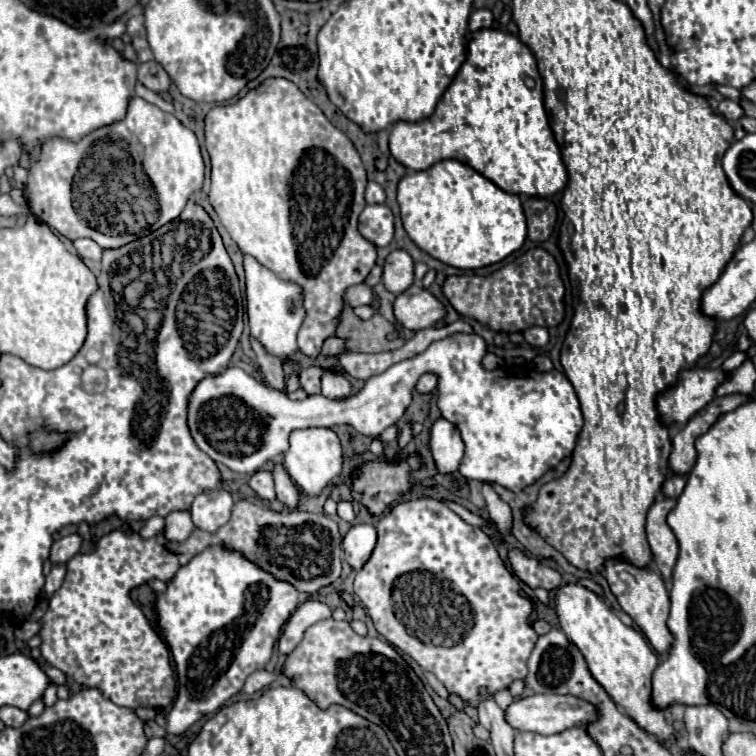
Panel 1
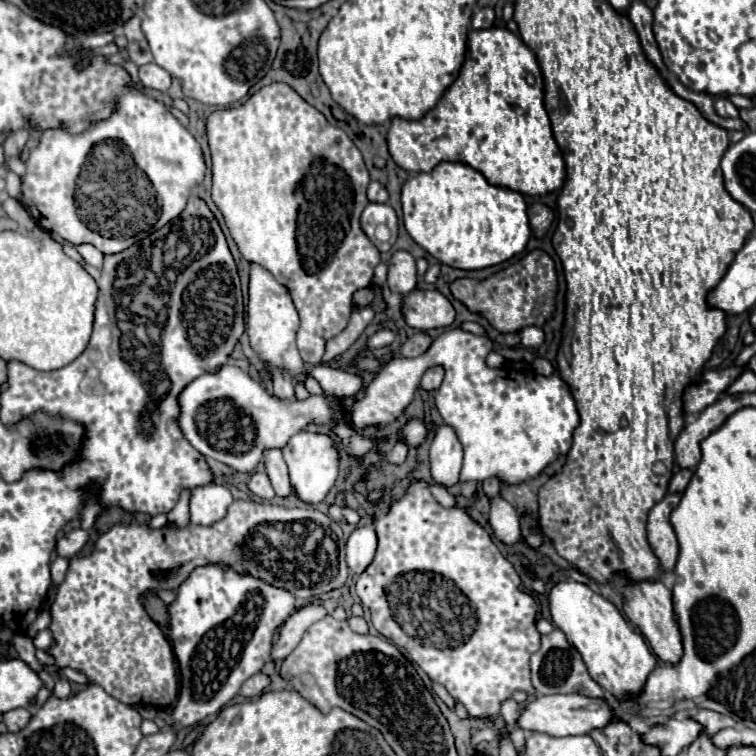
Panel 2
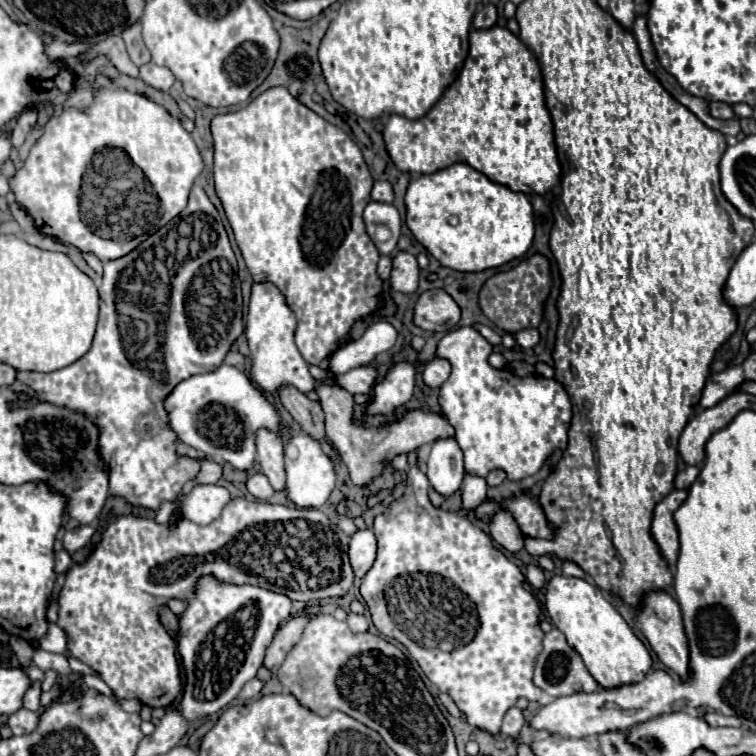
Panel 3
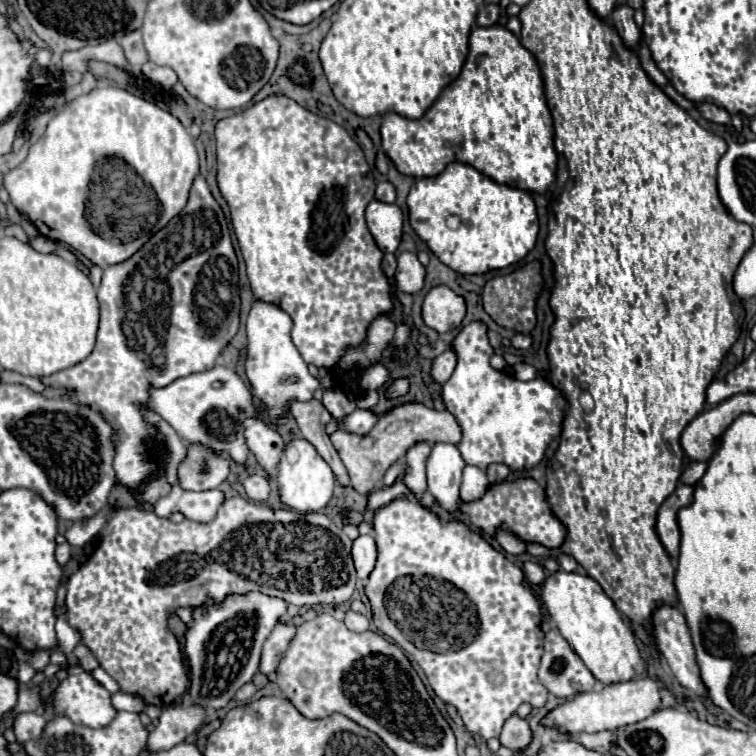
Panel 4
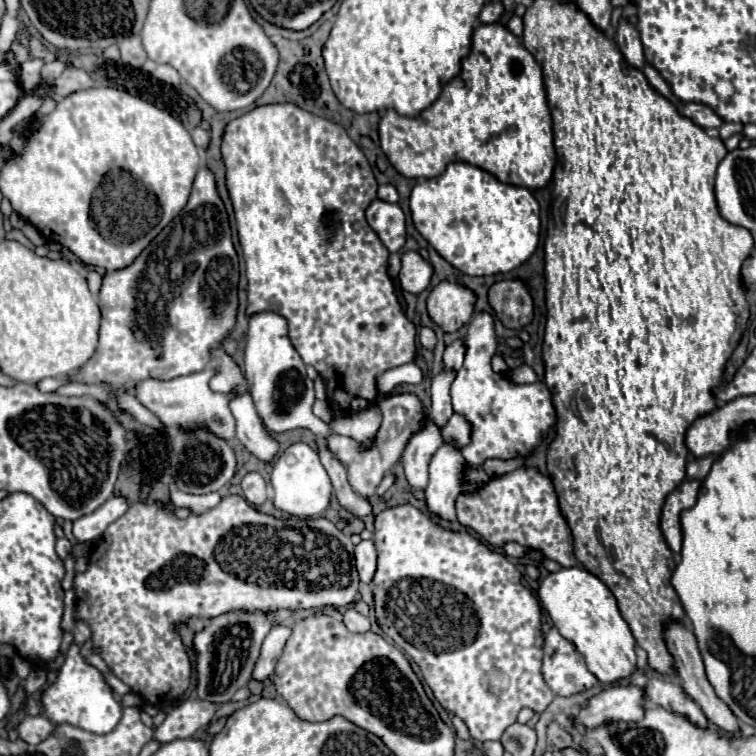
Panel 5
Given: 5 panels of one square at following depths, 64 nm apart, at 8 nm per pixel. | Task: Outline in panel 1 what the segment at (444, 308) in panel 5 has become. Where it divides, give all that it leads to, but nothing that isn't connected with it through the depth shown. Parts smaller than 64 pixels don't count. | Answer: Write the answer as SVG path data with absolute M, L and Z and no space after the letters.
M412 284L408 290L396 296L394 300L394 316L408 330L430 328L444 318L442 304L420 286Z

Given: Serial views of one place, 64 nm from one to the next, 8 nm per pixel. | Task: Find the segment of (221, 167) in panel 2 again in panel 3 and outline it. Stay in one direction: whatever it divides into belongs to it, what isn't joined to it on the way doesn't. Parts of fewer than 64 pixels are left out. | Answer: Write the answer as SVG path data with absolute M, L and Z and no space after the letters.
M274 86L256 96L246 108L240 108L236 112L228 114L216 114L210 122L212 138L214 138L214 186L216 194L224 206L226 218L230 222L230 228L234 232L236 244L244 256L244 261L248 270L256 280L268 280L272 282L286 298L288 306L294 310L298 318L298 328L296 328L296 346L302 354L302 358L308 364L320 364L326 356L330 356L338 348L338 340L344 340L348 336L348 330L356 318L362 318L376 310L378 306L378 292L382 292L382 280L376 274L376 264L380 260L380 252L376 250L374 242L368 238L362 222L362 212L364 206L370 202L370 190L372 190L372 176L368 172L368 166L362 158L360 148L344 130L338 126L332 126L324 118L320 118L316 112L312 112L308 106L304 106L300 100L296 100L284 86Z

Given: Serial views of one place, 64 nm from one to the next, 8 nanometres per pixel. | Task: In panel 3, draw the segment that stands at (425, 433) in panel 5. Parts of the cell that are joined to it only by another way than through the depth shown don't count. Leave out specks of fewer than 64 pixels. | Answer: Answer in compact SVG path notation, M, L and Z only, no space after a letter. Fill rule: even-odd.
M410 452L408 454L408 478L406 478L406 490L404 490L404 496L393 501L388 509L376 516L374 520L374 532L376 532L376 538L378 538L378 556L376 556L376 562L374 566L366 572L366 576L362 578L362 584L360 584L360 594L364 598L364 602L368 604L368 610L372 614L372 622L374 626L378 628L380 634L388 636L388 638L394 638L398 640L402 646L406 646L406 650L412 654L412 658L418 662L418 666L422 668L422 672L430 678L432 684L436 684L436 688L440 692L446 692L454 702L456 706L466 714L466 722L470 726L478 726L490 734L498 732L500 726L502 726L502 718L506 714L506 710L510 706L516 704L516 700L520 696L528 698L528 700L540 700L542 696L542 690L538 690L532 682L532 674L534 674L534 660L536 660L536 654L540 654L542 650L542 638L544 638L544 632L540 630L538 626L538 616L540 616L540 606L536 602L536 598L530 594L530 590L522 588L524 584L524 576L520 572L520 568L510 562L494 544L492 544L492 538L480 530L478 526L474 526L470 520L468 520L468 512L470 508L476 508L482 500L484 500L484 494L488 488L484 488L484 478L480 480L478 476L472 476L471 474L464 475L461 492L463 493L463 506L458 512L446 512L446 510L440 510L436 506L432 506L430 498L428 498L428 478L424 472L420 472L420 468L416 466L416 460L418 460L418 452ZM472 602L472 606L476 608L476 618L468 618L468 604Z

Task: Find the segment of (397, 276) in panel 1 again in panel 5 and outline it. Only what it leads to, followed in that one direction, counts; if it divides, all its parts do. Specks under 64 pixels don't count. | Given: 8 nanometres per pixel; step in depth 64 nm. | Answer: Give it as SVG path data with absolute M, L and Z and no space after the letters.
M404 252L402 254L402 268L398 274L400 280L400 288L412 294L420 294L432 276L432 266L430 262L422 260L422 256L418 252Z

